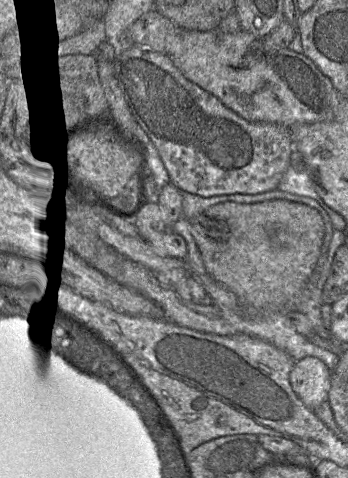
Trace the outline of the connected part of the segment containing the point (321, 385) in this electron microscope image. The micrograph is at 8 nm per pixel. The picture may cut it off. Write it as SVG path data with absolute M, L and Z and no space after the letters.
M318 358L297 360L290 373L292 389L301 401L314 410L329 397L332 371Z

